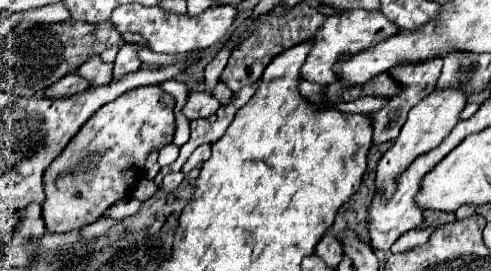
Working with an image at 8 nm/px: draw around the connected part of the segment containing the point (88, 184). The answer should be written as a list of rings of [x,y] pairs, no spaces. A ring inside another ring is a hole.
[[[159,85],[137,87],[115,101],[103,105],[87,125],[69,141],[63,153],[47,167],[43,177],[47,201],[43,203],[43,219],[47,231],[67,233],[71,229],[81,229],[97,221],[105,209],[115,201],[129,197],[131,187],[137,185],[143,175],[145,159],[151,149],[161,149],[171,143],[175,133],[175,115],[173,109],[165,109],[165,91]],[[89,151],[99,151],[103,159],[93,171],[79,173],[75,179],[67,177],[67,169],[77,165]]]

